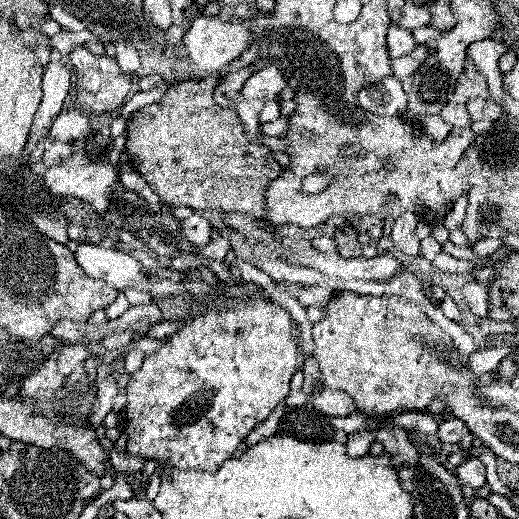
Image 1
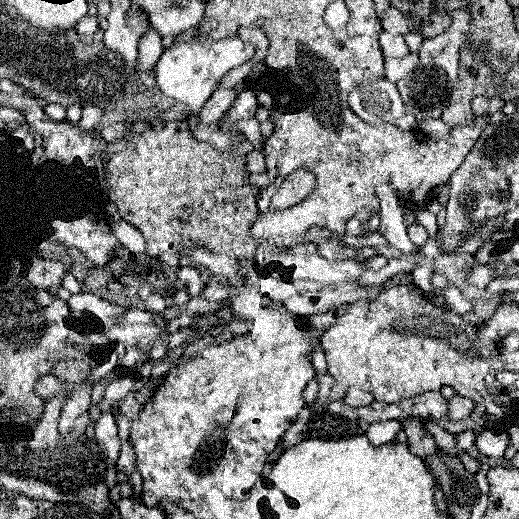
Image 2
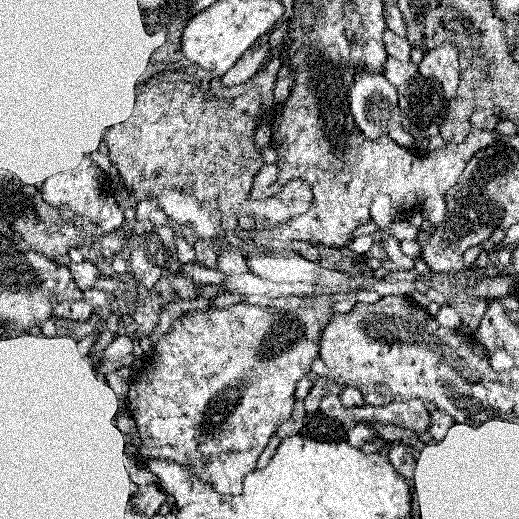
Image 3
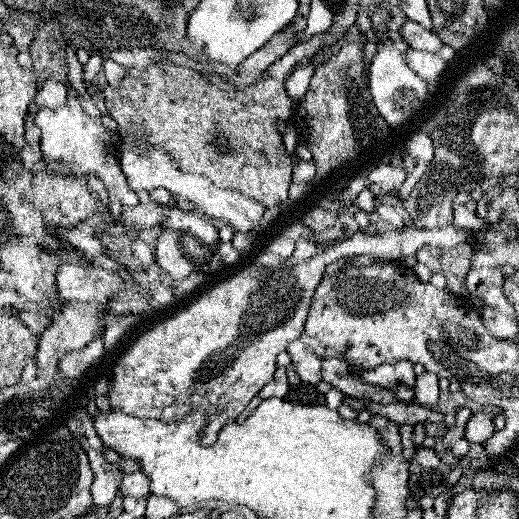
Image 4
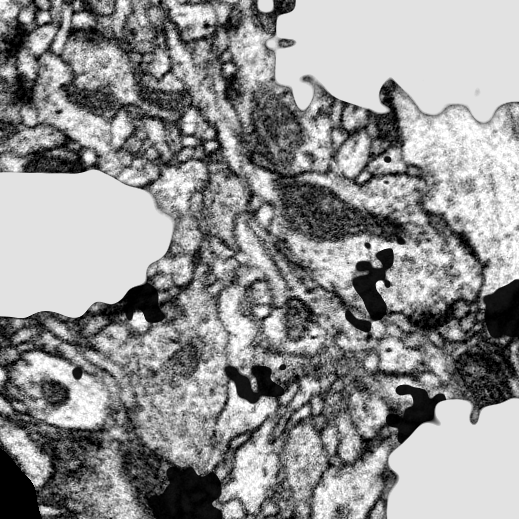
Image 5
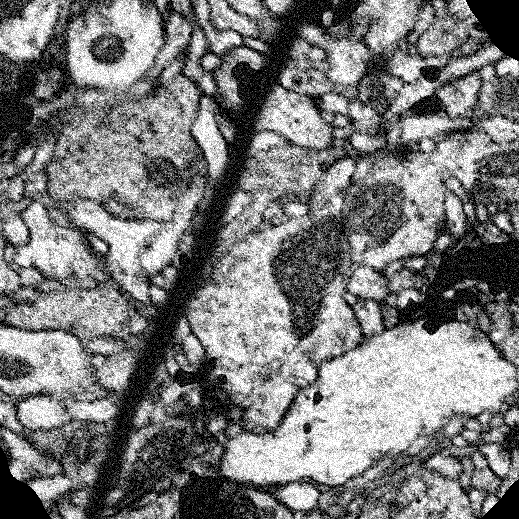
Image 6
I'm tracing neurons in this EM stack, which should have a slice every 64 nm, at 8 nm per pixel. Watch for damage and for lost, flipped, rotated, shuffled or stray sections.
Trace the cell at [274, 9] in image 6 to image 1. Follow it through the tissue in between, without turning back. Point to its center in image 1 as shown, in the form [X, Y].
[405, 66]

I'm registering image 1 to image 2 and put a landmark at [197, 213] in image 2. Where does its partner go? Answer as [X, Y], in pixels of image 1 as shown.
[211, 168]

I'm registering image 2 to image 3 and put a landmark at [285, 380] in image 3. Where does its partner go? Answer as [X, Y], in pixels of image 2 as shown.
[291, 384]

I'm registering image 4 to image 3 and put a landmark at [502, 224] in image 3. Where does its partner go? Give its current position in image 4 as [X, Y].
[487, 170]

